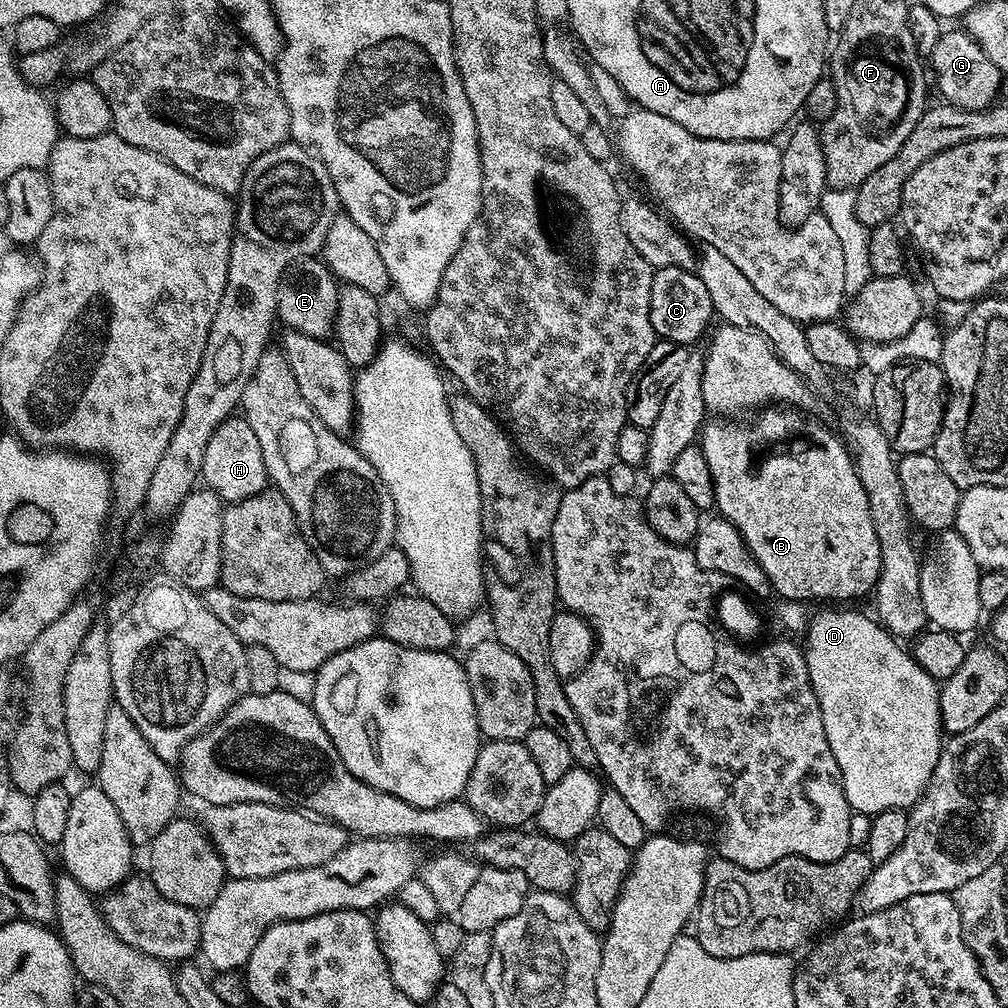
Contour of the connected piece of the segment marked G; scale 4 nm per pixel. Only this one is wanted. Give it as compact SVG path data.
M963 30L957 32L941 31L938 46L934 46L930 57L930 68L936 71L936 84L945 101L956 108L966 110L982 110L988 108L1000 93L1002 73L990 58L986 58L986 50L978 46L974 37Z

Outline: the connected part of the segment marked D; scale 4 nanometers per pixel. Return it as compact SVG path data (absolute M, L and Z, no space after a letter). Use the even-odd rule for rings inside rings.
M820 612L811 617L806 629L808 644L803 645L806 666L810 674L810 682L814 694L818 698L818 706L822 710L822 726L826 726L826 742L830 742L830 750L834 750L834 759L842 770L842 782L846 790L846 802L853 812L865 812L873 817L878 812L895 808L911 809L923 796L930 778L934 774L934 766L938 766L938 758L942 747L942 721L940 718L940 689L938 681L922 668L913 653L903 648L901 641L893 636L879 619L867 616L864 612Z

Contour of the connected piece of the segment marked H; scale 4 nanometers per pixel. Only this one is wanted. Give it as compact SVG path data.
M243 415L229 416L214 430L206 446L202 480L207 487L217 492L221 501L228 504L237 504L239 500L250 498L269 487L266 462L262 462L262 446L258 446L258 438L254 430L250 430L250 422Z

